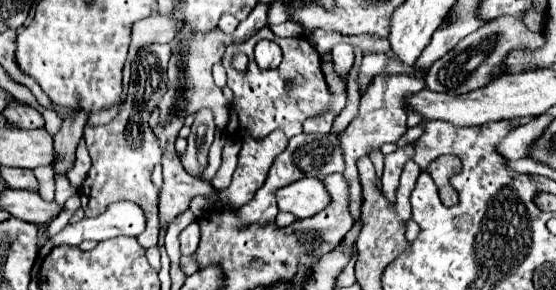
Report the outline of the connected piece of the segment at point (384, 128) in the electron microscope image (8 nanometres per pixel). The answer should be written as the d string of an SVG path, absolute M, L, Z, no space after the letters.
M400 74L400 76L376 76L374 84L368 88L368 92L362 96L360 106L358 106L358 114L356 118L348 124L348 128L340 134L340 150L346 162L346 170L342 172L342 176L346 178L348 186L350 186L350 204L348 210L354 218L354 222L360 218L360 182L358 182L358 170L356 170L356 162L362 156L368 156L374 148L380 148L380 144L386 142L396 142L404 132L406 132L406 110L404 110L404 96L406 94L414 94L418 90L422 90L426 84L422 80L422 76L418 74L416 78Z

